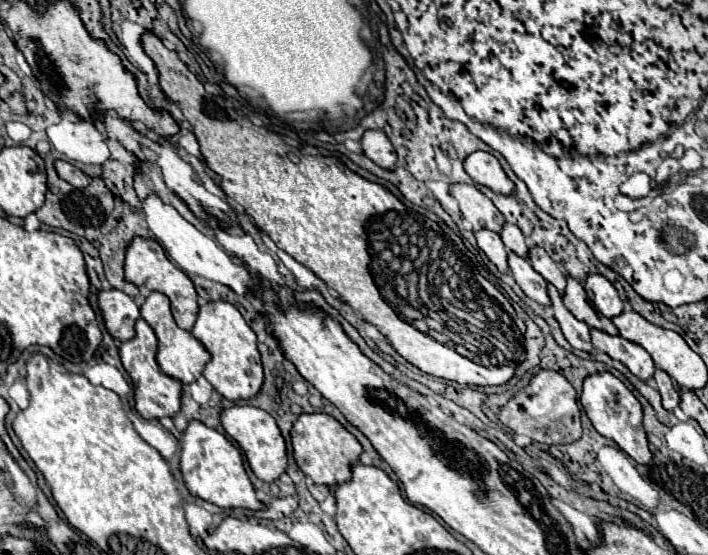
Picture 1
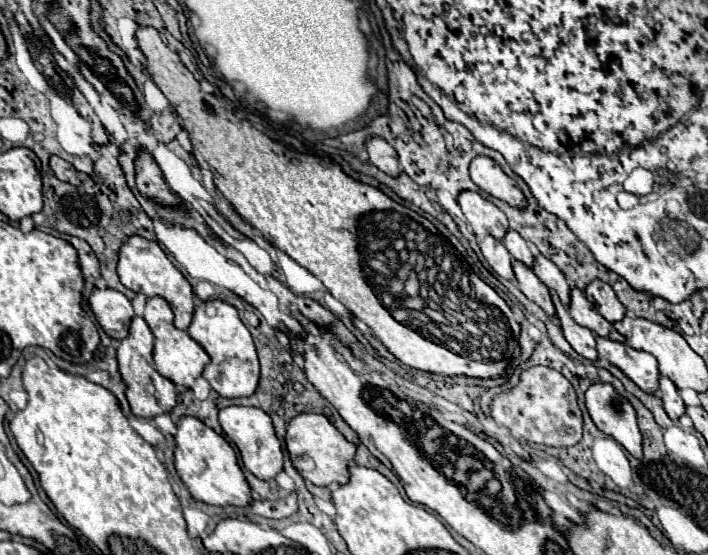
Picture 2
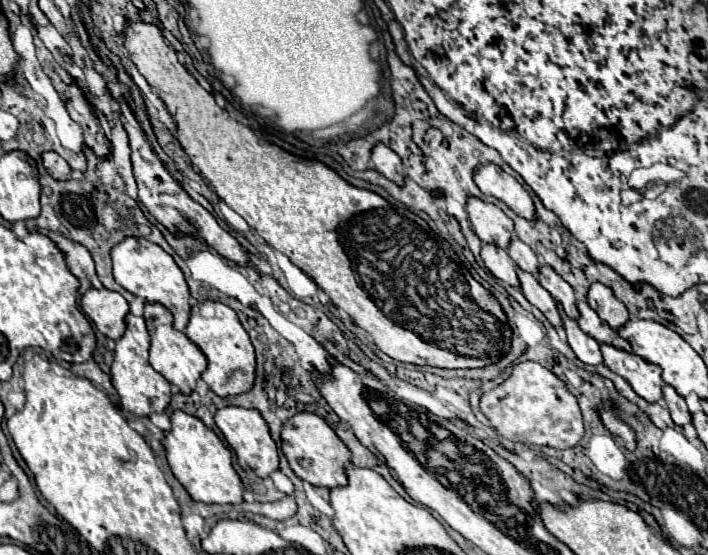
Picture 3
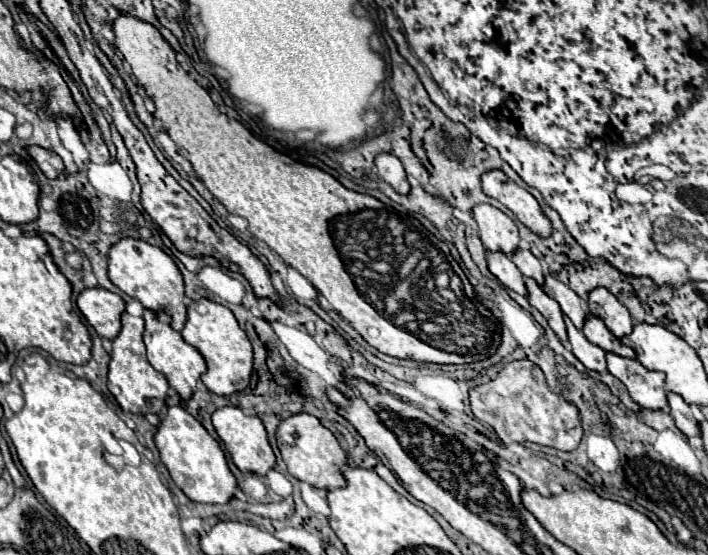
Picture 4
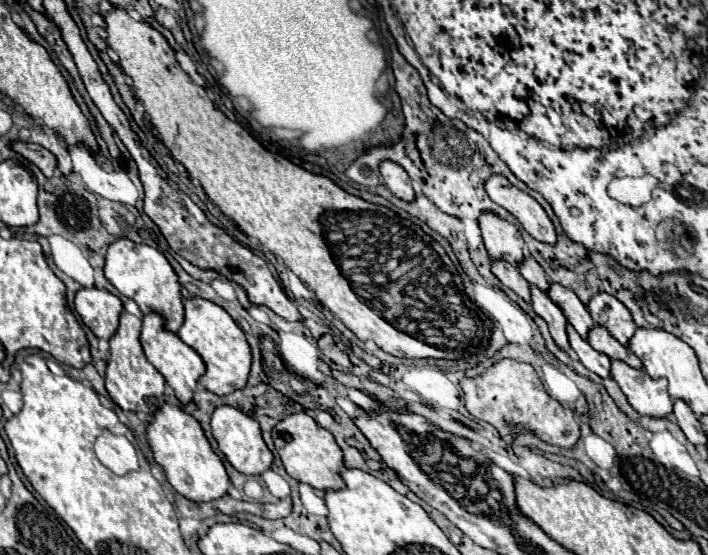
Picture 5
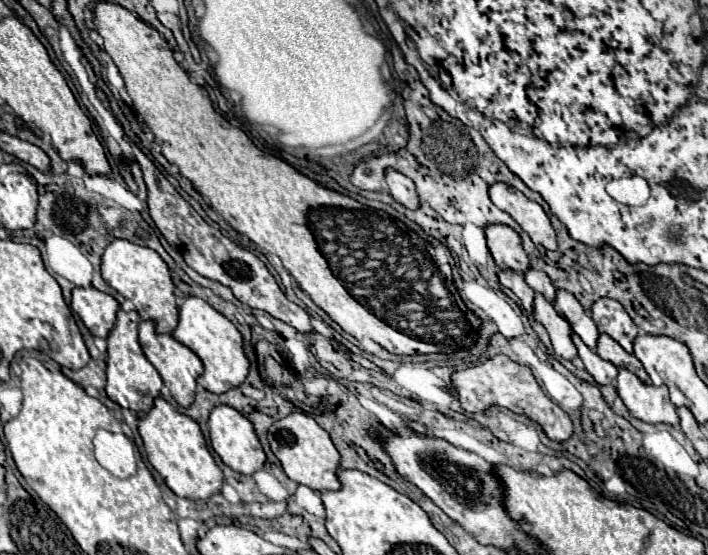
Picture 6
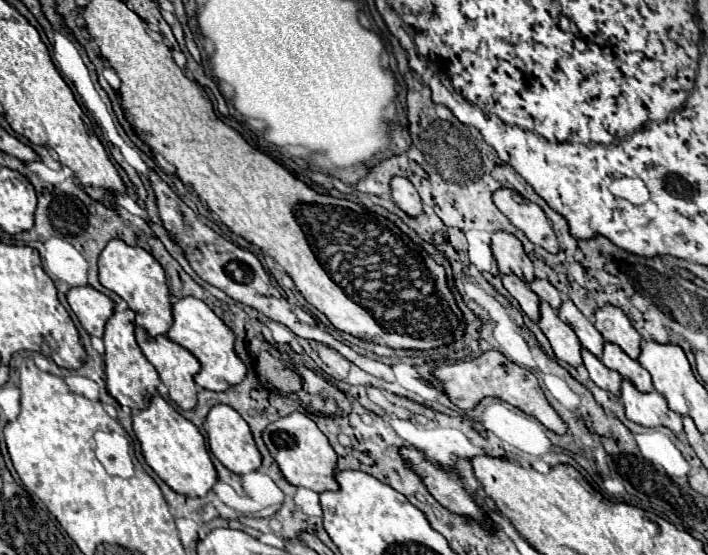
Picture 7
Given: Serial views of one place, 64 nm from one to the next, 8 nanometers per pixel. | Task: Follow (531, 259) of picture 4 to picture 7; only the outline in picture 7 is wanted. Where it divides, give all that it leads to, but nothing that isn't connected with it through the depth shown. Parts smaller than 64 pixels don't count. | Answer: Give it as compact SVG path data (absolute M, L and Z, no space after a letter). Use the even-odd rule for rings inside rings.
M534 278L530 284L528 284L542 300L546 300L554 310L558 310L560 308L560 304L562 304L562 298L560 298L560 294L558 294L558 290L548 282L548 280L542 280L542 278Z

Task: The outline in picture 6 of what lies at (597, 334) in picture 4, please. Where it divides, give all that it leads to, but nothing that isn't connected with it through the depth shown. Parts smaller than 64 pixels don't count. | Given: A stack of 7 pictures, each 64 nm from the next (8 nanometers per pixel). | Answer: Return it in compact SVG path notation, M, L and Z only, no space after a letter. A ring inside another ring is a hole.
M600 334L598 336L598 344L596 344L596 352L600 358L604 360L610 360L614 366L626 366L630 372L634 372L640 380L648 382L648 374L646 370L642 368L642 362L634 356L634 354L628 354L614 338L606 336L606 334Z

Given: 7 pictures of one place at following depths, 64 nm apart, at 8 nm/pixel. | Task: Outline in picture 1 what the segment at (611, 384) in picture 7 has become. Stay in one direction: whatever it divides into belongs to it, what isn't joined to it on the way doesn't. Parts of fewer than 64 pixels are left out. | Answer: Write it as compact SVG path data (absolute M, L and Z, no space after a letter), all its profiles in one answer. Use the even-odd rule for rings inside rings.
M548 284L548 294L550 294L550 300L552 300L554 318L560 322L560 328L562 328L566 340L572 344L572 348L592 352L588 324L582 324L582 320L578 320L578 318L572 316L572 312L560 300L560 292L552 284Z

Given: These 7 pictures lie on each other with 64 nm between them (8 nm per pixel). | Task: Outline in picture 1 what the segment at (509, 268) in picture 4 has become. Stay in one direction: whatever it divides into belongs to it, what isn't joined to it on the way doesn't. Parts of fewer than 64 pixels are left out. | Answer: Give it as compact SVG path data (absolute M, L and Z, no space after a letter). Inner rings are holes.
M482 230L476 232L476 240L480 250L498 266L500 272L508 272L508 264L506 264L506 246L502 244L502 238L498 232L490 232L490 230Z

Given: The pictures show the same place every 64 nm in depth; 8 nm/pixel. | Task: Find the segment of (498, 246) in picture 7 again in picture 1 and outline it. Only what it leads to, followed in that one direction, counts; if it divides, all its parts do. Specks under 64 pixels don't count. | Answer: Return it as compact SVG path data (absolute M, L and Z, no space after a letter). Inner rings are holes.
M450 184L450 194L458 200L462 216L472 224L472 230L494 230L500 232L504 224L504 216L494 208L492 200L486 198L476 186L468 184Z

